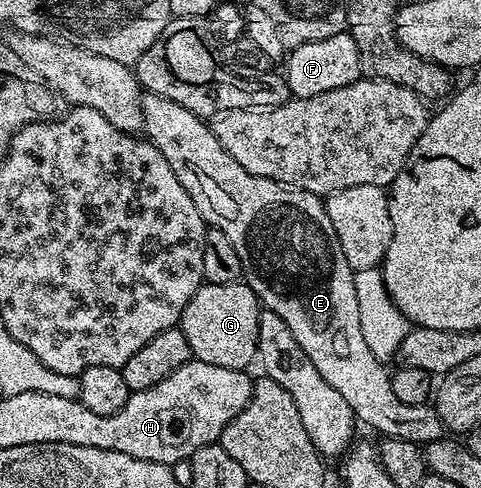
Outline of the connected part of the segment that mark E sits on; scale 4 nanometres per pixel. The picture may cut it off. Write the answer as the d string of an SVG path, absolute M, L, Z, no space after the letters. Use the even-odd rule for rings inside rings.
M148 93L141 98L140 108L144 118L143 134L148 142L158 149L158 153L162 153L162 157L166 157L170 169L174 169L174 177L182 181L182 189L186 189L186 193L190 193L190 201L198 205L198 213L205 224L226 233L230 245L234 245L234 253L238 253L238 261L242 261L243 282L254 289L263 310L278 313L278 317L286 321L286 329L294 333L294 341L298 341L302 353L310 357L314 369L322 373L326 385L334 388L345 399L346 405L350 405L357 420L386 439L398 437L398 441L423 445L445 438L446 428L435 406L428 403L406 405L406 401L400 400L394 393L389 368L384 368L387 366L382 360L370 353L370 345L362 333L356 272L352 270L350 261L346 261L342 245L338 245L338 233L334 233L334 225L330 225L325 200L309 191L286 187L283 183L242 169L242 165L238 165L238 161L222 149L222 141L214 137L211 126L201 116L178 105L178 101Z

